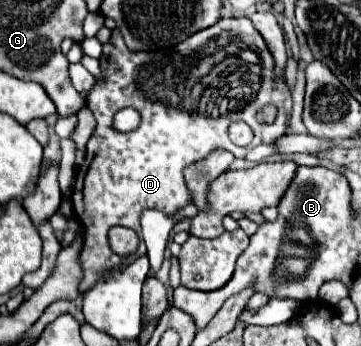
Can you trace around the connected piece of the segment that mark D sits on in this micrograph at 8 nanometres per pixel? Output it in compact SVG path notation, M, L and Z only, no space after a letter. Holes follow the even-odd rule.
M246 16L240 18L240 30L236 30L234 20L220 20L178 46L158 52L130 52L120 32L114 30L112 42L104 44L100 66L104 80L96 82L86 100L98 126L88 142L86 162L76 170L72 194L76 218L84 226L84 244L80 250L84 276L80 292L94 286L108 268L118 268L134 260L134 256L122 258L110 250L108 230L112 226L132 228L140 238L136 256L144 256L147 250L141 238L142 210L154 208L172 216L190 204L192 198L182 176L188 164L202 160L214 148L226 148L236 158L244 158L248 148L272 144L286 132L292 110L292 94L286 80L274 74L272 54ZM270 102L278 106L276 122L258 124L258 108ZM128 106L140 112L140 124L132 132L120 134L112 128L112 116L116 110ZM232 120L244 120L254 130L250 146L240 148L230 142L226 130Z

